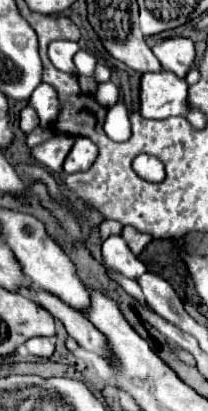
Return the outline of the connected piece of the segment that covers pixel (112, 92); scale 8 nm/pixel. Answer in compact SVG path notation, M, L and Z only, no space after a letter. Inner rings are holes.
M107 81L107 83L101 83L101 85L97 87L95 97L97 97L97 101L99 101L101 105L111 107L111 105L115 105L117 99L119 99L119 89L115 87L113 81Z

